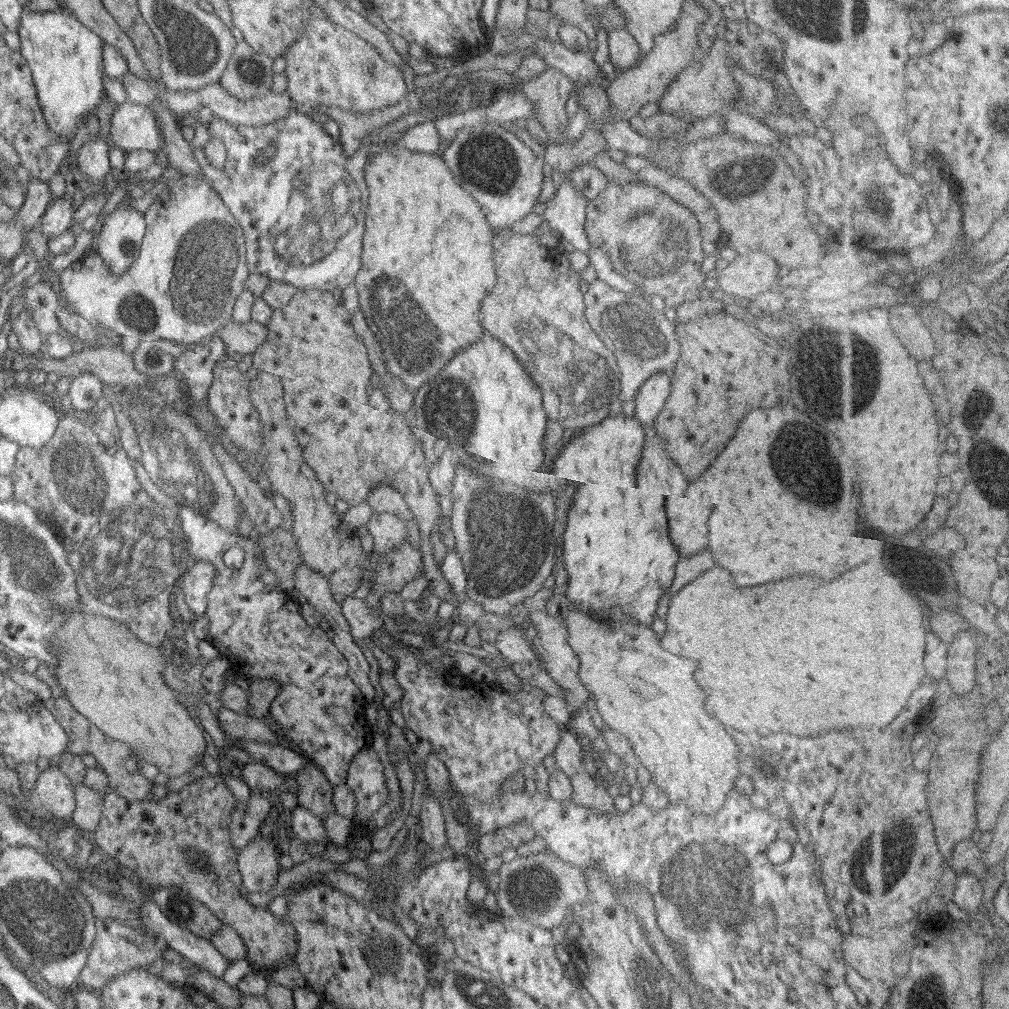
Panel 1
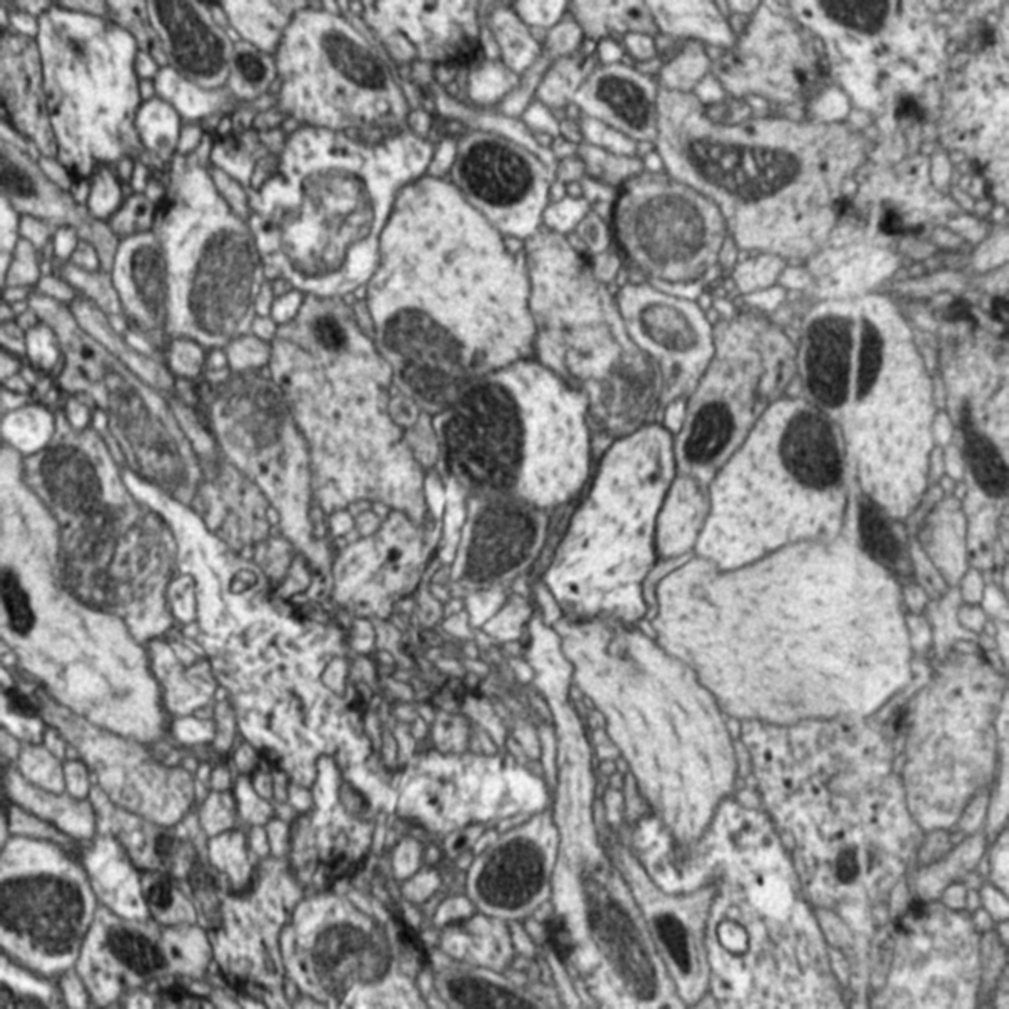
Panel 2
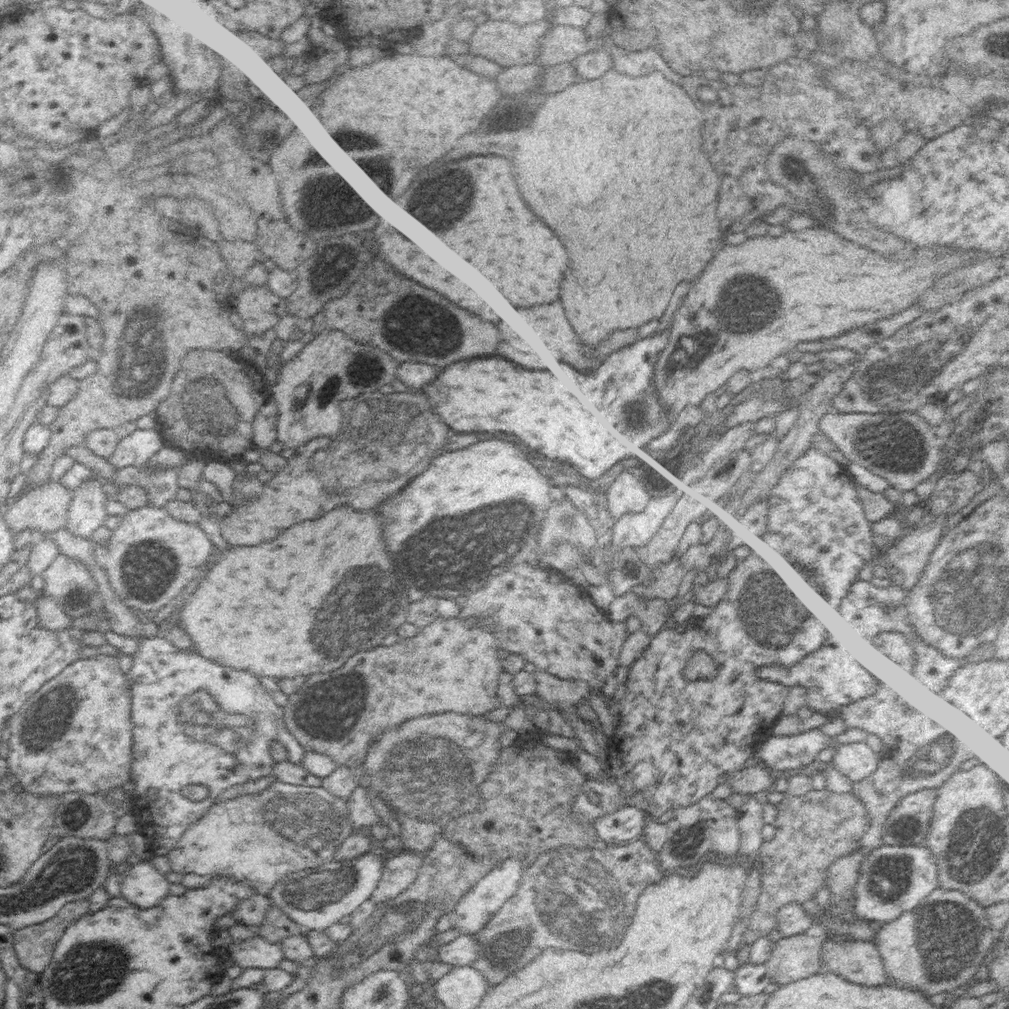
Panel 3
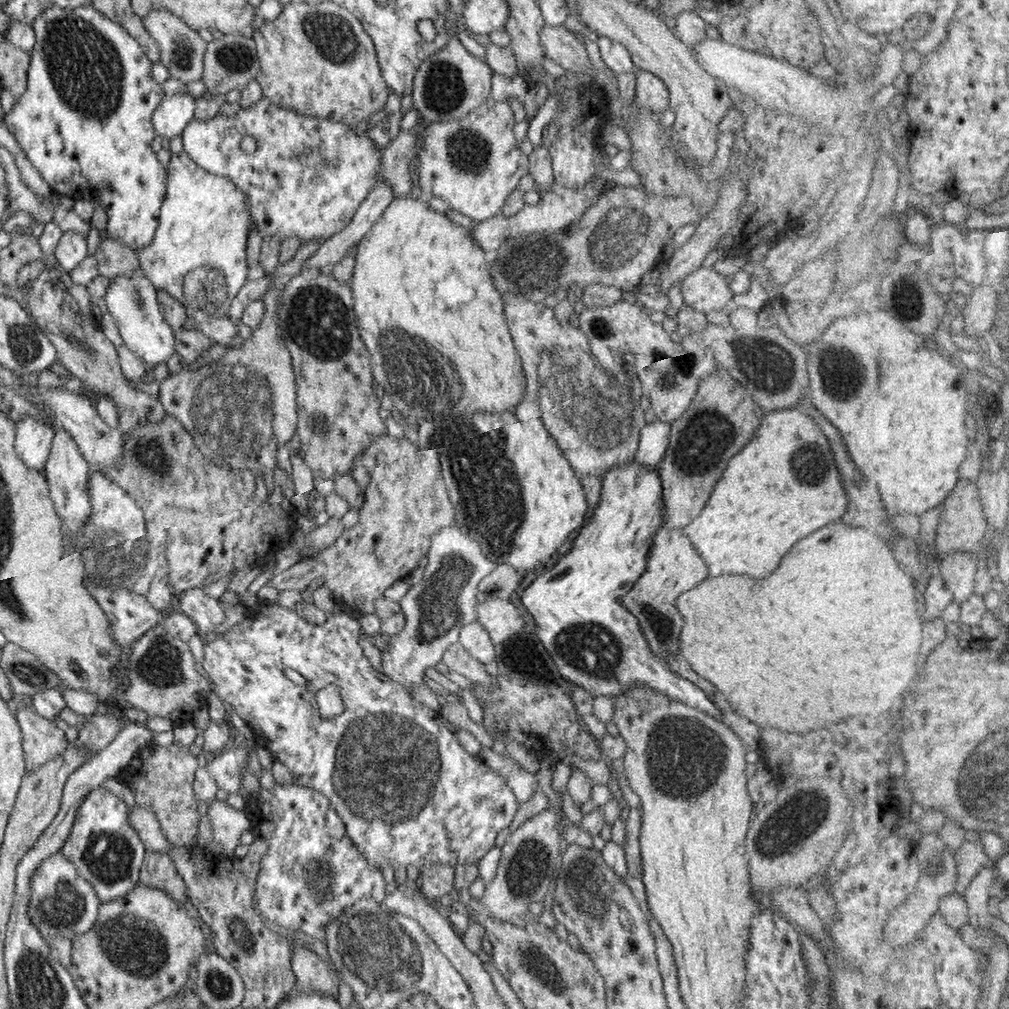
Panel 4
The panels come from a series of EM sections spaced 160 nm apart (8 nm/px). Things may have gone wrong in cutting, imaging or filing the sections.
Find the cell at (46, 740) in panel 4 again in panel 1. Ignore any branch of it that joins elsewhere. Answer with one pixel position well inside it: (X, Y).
(58, 794)

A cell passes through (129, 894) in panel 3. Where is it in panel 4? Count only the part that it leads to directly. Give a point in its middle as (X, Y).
(175, 112)

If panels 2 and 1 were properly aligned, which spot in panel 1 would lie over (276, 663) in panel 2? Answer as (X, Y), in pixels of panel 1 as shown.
(290, 661)

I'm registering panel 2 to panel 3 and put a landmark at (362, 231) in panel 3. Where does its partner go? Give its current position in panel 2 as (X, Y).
(797, 382)

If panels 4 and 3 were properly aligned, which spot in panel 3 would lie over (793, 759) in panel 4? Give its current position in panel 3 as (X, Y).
(743, 192)

